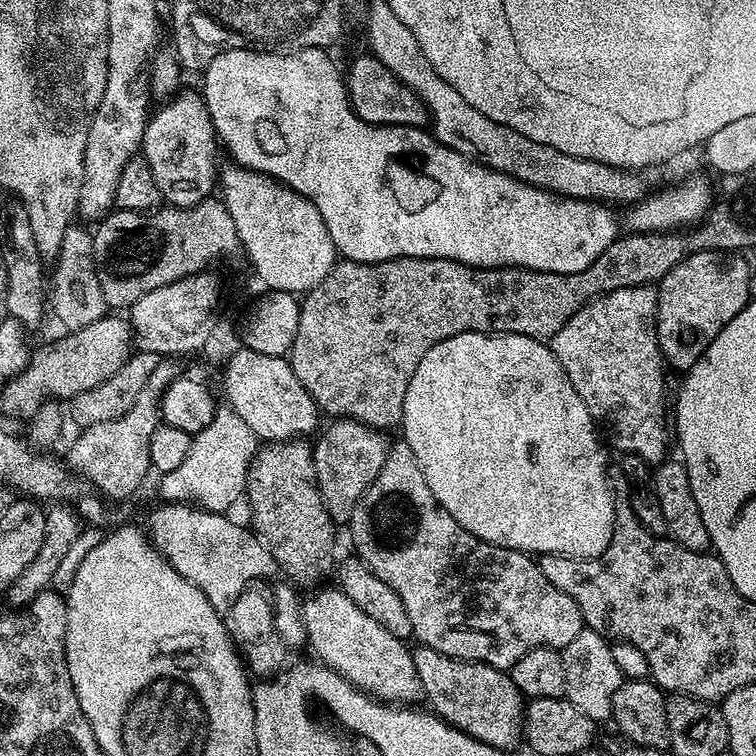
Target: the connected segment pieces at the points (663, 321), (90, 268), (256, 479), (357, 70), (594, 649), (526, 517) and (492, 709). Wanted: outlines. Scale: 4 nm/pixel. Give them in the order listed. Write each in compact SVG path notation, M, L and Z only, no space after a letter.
M696 252L658 281L656 333L669 369L692 368L706 346L748 305L754 272L742 257L735 252Z
M73 226L66 230L66 234L62 238L62 246L60 247L59 256L55 257L54 264L56 264L56 269L51 269L50 272L50 312L57 316L58 319L61 320L62 323L65 324L65 329L75 330L81 328L82 326L90 326L90 322L98 322L103 316L109 311L108 303L104 300L104 295L102 294L102 286L98 282L98 274L96 273L96 263L94 262L94 258L92 257L92 237L93 233L91 231L88 232L84 228L79 228L79 226Z
M297 438L268 442L257 451L248 471L246 504L252 507L252 524L276 559L283 575L308 580L323 572L332 556L334 525L316 485L313 445Z
M371 54L356 56L352 60L352 65L346 68L346 83L348 85L348 100L352 104L352 109L362 118L362 122L367 124L380 124L386 126L406 126L407 128L424 128L429 123L428 107L378 58Z
M587 626L581 628L574 642L570 642L562 649L560 657L562 670L566 670L566 690L564 691L566 699L575 708L582 710L586 718L597 722L611 721L614 690L618 690L618 686L623 684L626 678L614 663L612 644L606 639L605 633L595 632Z
M463 332L454 338L439 340L430 350L426 350L426 358L418 362L418 370L414 370L414 378L410 378L410 386L406 386L406 402L404 403L403 443L414 450L414 458L418 458L418 466L422 466L422 478L426 478L426 486L430 486L430 494L470 534L480 540L490 542L494 546L513 548L529 554L546 556L569 556L572 560L589 560L598 558L606 546L610 546L610 538L614 530L614 502L612 489L608 486L606 475L610 461L604 457L604 448L596 437L598 425L593 420L590 410L586 410L586 402L578 398L578 390L574 390L574 382L566 374L562 362L552 352L551 347L543 340L510 336L507 334L489 334L487 332Z
M416 646L411 649L414 670L418 672L423 695L428 696L431 711L440 719L495 748L511 750L516 743L521 743L524 727L524 713L526 711L525 697L520 695L518 686L514 686L511 675L507 671L491 668L489 664L475 664L473 660L455 660L433 648Z

